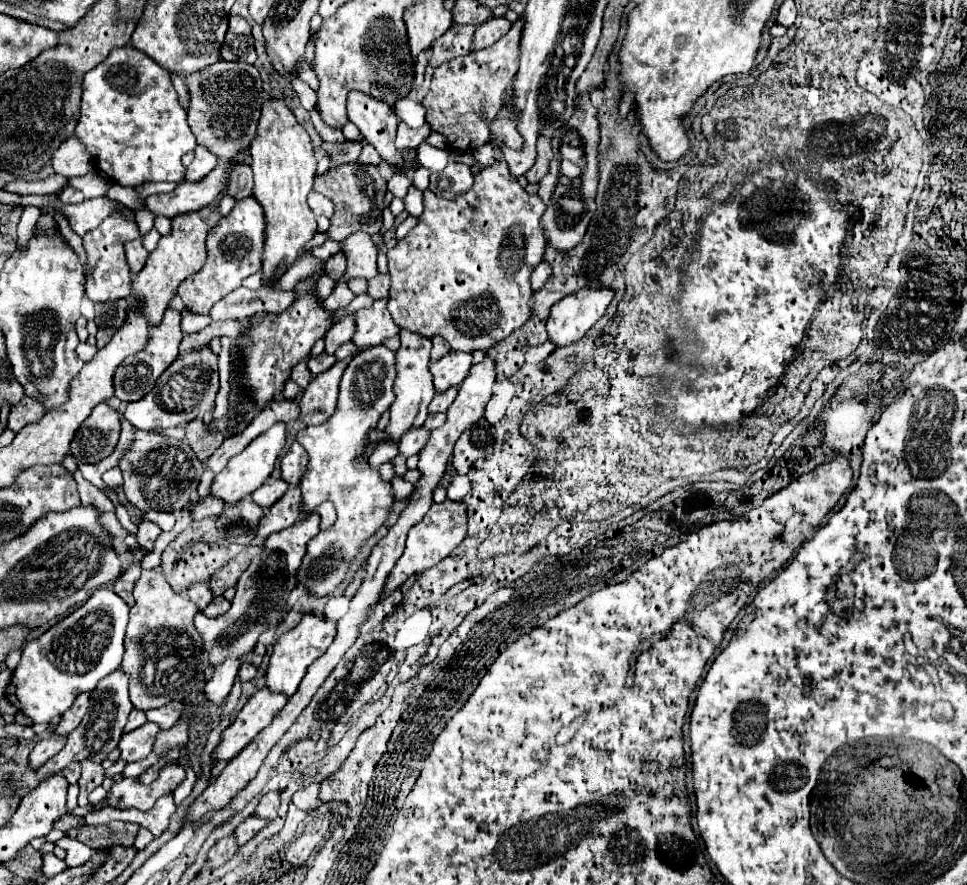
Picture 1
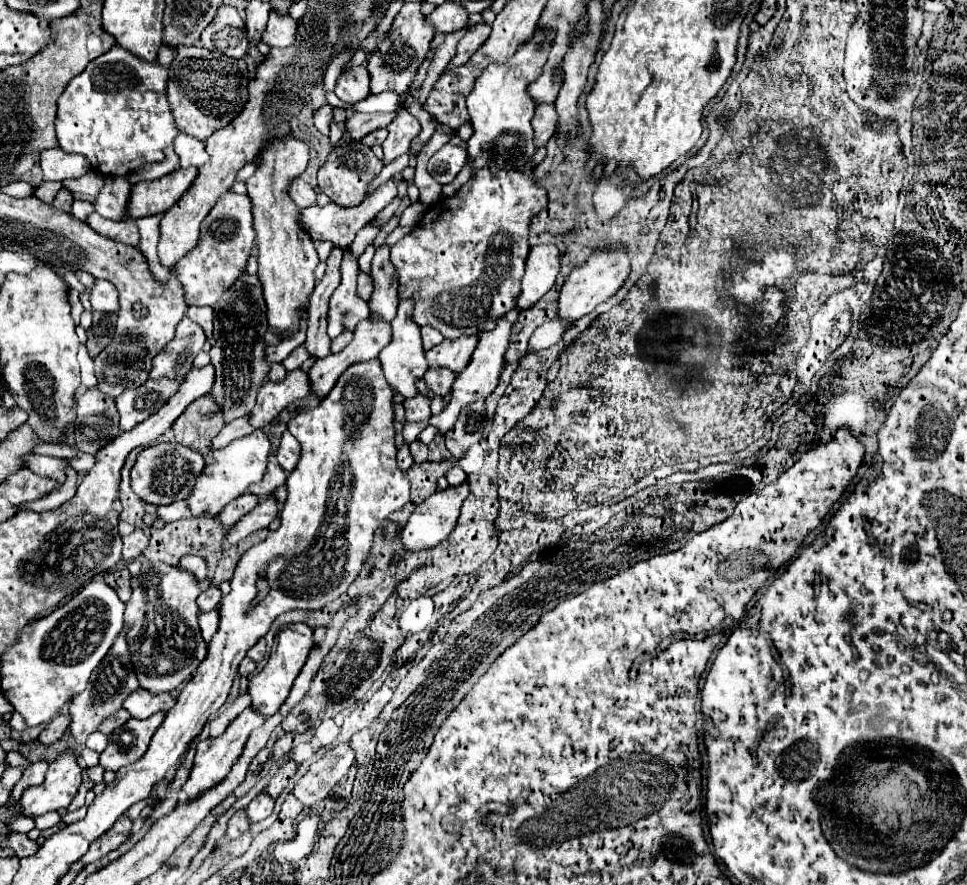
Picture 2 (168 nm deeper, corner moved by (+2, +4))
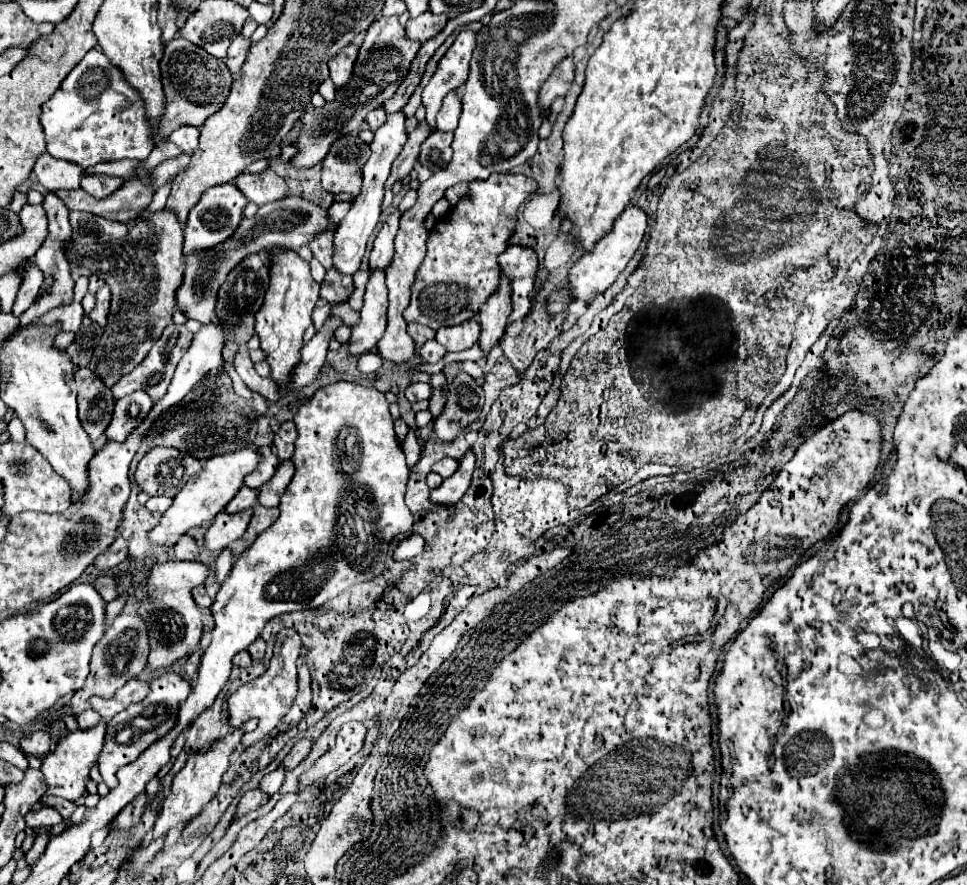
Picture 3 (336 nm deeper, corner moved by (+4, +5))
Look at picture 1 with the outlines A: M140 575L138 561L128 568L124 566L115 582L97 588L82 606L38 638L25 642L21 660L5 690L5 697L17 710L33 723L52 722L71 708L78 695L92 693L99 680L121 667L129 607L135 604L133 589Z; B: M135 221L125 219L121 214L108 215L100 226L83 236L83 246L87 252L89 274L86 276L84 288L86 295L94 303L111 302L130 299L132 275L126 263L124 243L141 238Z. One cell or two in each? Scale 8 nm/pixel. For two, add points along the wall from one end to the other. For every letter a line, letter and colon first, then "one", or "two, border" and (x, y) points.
A: two, border (112, 584), (112, 588), (129, 606)
B: one

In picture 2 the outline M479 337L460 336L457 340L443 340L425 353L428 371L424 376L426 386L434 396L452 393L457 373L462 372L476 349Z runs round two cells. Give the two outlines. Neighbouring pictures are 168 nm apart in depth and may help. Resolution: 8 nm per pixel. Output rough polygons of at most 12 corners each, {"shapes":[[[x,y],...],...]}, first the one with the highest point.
{"shapes":[[[479,337],[443,340],[425,353],[428,367],[462,372]],[[428,367],[426,386],[434,396],[452,393],[457,375],[445,368]]]}

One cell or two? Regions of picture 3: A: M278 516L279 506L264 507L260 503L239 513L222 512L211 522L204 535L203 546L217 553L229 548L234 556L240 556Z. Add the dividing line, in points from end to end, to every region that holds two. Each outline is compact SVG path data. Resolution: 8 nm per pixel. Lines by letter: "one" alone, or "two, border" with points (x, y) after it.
A: two, border (251, 508), (251, 515), (242, 536), (233, 541), (229, 547)

